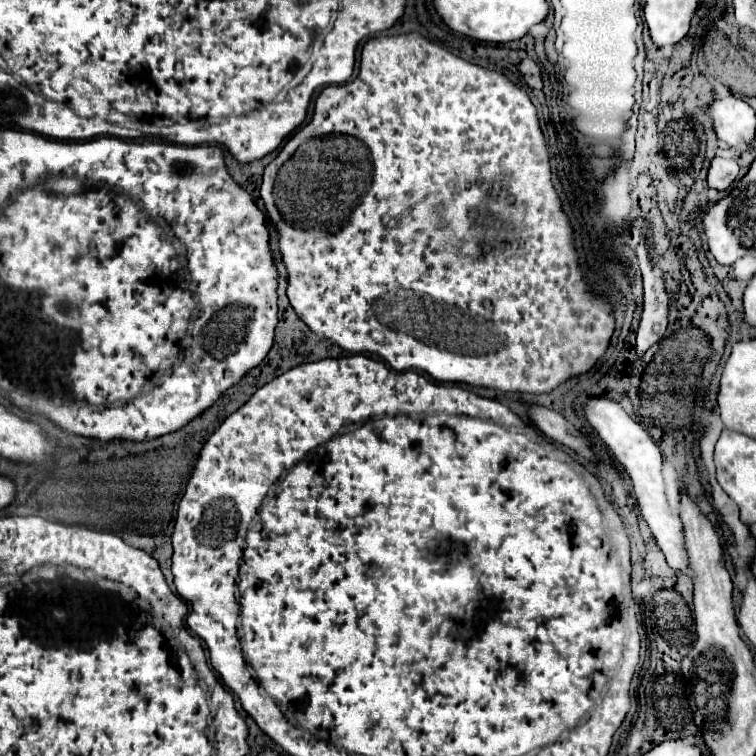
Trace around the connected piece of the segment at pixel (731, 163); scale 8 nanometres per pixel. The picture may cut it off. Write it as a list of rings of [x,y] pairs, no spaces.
[[[713,157],[711,165],[709,165],[709,173],[707,173],[707,183],[713,189],[725,191],[727,187],[733,185],[733,181],[737,179],[739,173],[727,173],[727,171],[737,171],[739,165],[735,159],[721,159],[721,157]]]

